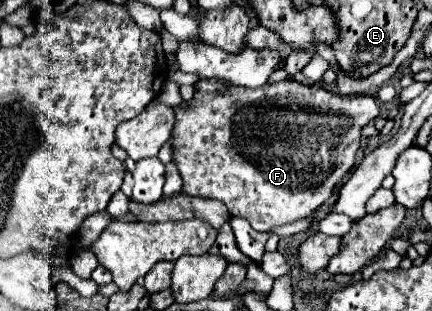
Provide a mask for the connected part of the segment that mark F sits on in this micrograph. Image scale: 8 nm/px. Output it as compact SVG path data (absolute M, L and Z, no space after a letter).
M197 81L193 101L175 109L173 127L173 161L183 177L183 191L193 197L223 201L231 215L243 217L255 231L271 231L273 227L309 217L323 201L329 199L333 187L355 163L361 127L379 115L373 95L339 97L327 87L303 85L297 81L279 81L259 89L227 87L225 83Z

